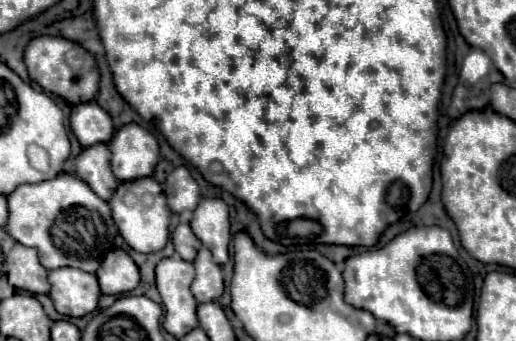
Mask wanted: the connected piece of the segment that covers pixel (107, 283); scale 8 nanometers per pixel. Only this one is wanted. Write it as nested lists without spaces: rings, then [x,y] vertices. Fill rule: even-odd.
[[[124,250],[108,252],[96,276],[102,294],[124,294],[140,284],[140,270]]]

